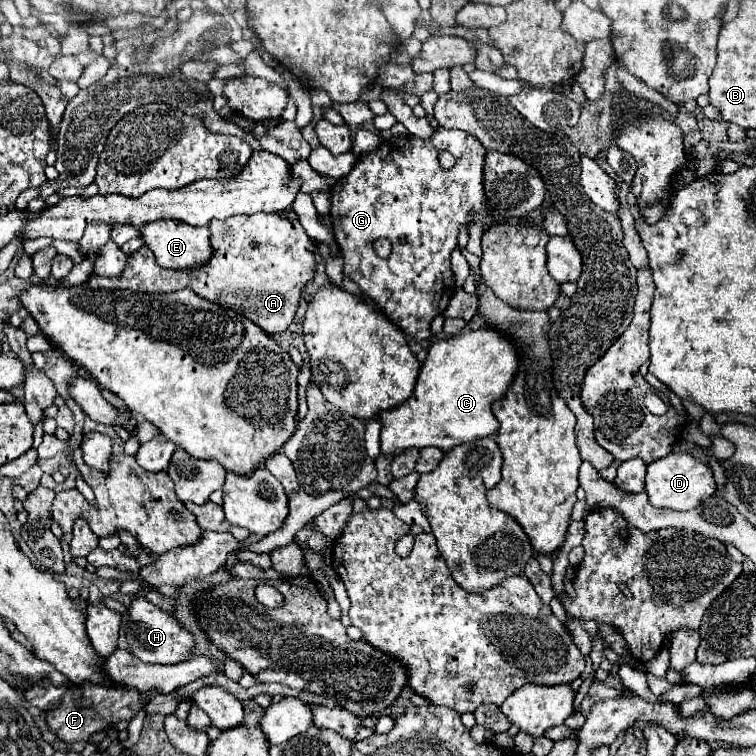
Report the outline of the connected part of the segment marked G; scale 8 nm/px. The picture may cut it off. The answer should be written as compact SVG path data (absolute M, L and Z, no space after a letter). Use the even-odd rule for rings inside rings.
M437 128L431 138L421 140L411 134L393 136L383 140L381 146L365 156L359 156L349 176L339 178L331 188L331 228L339 250L343 254L343 272L363 288L367 296L371 296L377 306L395 322L407 336L415 340L431 338L431 320L445 312L453 292L455 278L451 272L449 254L457 248L457 230L461 226L469 226L471 222L479 222L483 232L495 224L501 224L491 212L487 212L487 198L483 188L483 164L487 150L481 142L463 130ZM451 152L455 156L455 166L443 170L439 166L439 154ZM385 236L391 244L391 256L379 258L373 250L373 242Z

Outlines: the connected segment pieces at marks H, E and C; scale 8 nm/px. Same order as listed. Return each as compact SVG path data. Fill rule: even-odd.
M143 596L133 598L131 604L131 638L127 638L131 652L149 664L177 664L191 660L193 656L193 636L179 628L179 624L161 608L153 606Z
M147 222L141 228L141 238L155 254L161 268L183 270L189 266L201 266L211 254L209 230L185 226L185 222Z
M473 330L433 342L425 362L421 364L411 398L407 398L397 408L377 414L381 422L381 452L387 456L399 456L409 448L421 450L427 446L447 452L457 444L495 434L499 430L499 422L491 412L491 404L509 388L509 382L513 380L513 370L517 370L517 354L513 354L513 346L509 346L509 342L501 338L501 334L493 334L493 330Z

